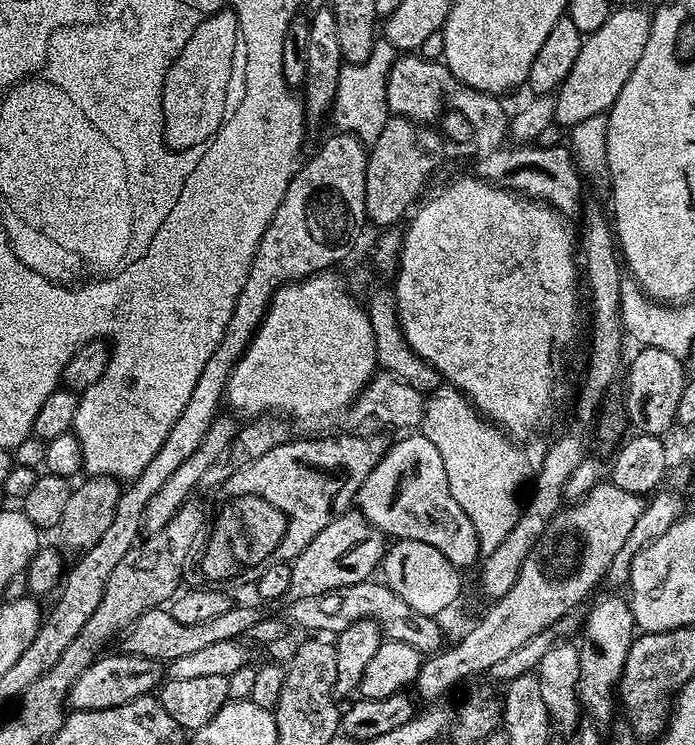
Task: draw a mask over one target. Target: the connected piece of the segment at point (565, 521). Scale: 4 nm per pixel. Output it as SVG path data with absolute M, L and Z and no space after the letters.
M610 482L595 484L588 492L585 492L579 500L561 507L560 511L548 521L542 538L528 552L527 558L522 562L522 570L518 570L518 578L514 586L505 596L499 597L496 604L453 648L445 647L443 650L429 655L423 661L418 670L418 678L414 685L414 692L424 699L424 702L438 702L444 696L444 691L451 684L472 676L475 672L492 670L496 664L504 664L506 654L518 650L522 642L530 642L534 634L552 627L553 624L565 619L571 608L576 608L602 581L607 577L610 566L614 562L614 554L626 546L626 538L630 538L630 530L634 530L634 522L638 522L640 515L644 513L645 501L639 496L630 494L630 490L618 490Z

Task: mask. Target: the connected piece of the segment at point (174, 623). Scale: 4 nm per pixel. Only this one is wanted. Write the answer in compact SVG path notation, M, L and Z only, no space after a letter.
M233 606L230 610L226 610L226 614L218 614L218 618L187 624L178 622L178 618L174 618L174 614L167 607L151 608L143 612L123 633L123 651L134 656L145 656L151 660L171 662L183 658L186 654L195 654L213 642L240 640L250 630L250 626L254 626L261 619L261 613L256 613L252 608Z

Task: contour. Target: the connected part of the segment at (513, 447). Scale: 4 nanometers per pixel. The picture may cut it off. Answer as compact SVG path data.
M441 386L427 397L422 432L430 442L434 442L434 446L438 446L438 454L442 454L442 464L446 466L448 489L454 502L458 502L458 506L466 510L466 518L470 518L474 526L481 553L487 554L498 550L498 546L502 546L502 538L506 538L506 534L514 530L520 517L522 511L520 491L523 490L524 483L526 488L529 481L533 479L534 460L532 464L531 458L516 445L519 443L509 436L503 427L497 426L487 415L482 414L481 409L460 389L451 386Z

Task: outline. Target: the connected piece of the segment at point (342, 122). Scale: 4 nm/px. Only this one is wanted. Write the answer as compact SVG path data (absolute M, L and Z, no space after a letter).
M378 38L374 42L374 50L370 50L370 58L361 64L344 64L340 69L338 90L332 99L330 120L337 124L340 132L348 132L360 139L360 143L371 146L382 134L382 126L386 126L389 118L386 102L386 82L390 70L394 66L398 50L389 40Z

